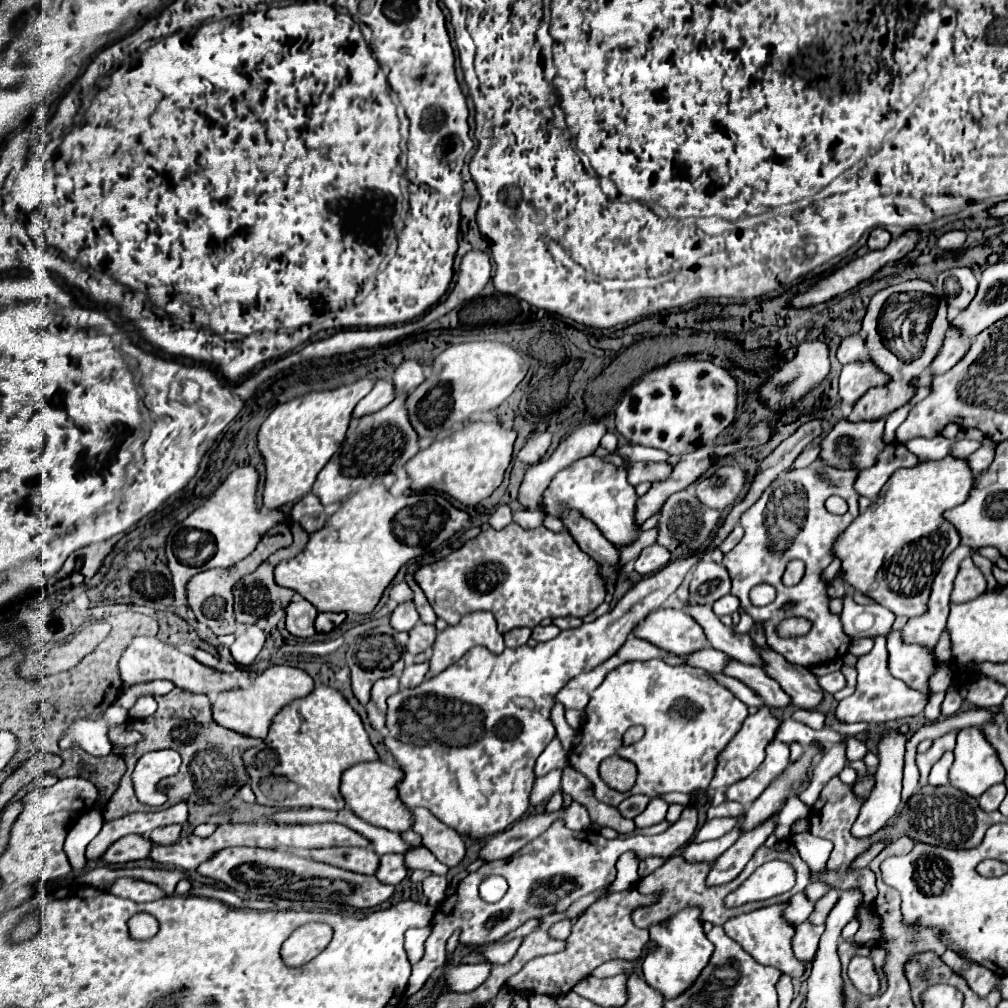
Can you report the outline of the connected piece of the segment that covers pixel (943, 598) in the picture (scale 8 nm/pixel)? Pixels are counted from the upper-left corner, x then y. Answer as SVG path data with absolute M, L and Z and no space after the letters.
M958 546L940 566L940 572L934 578L932 584L932 594L928 600L928 610L926 614L918 618L910 618L906 626L902 628L902 640L906 644L920 644L928 652L934 652L938 638L944 630L946 618L948 618L948 604L950 604L950 592L952 592L952 582L958 572L958 564L962 558L970 556L972 550Z

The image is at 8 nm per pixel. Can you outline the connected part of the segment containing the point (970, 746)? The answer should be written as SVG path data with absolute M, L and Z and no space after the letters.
M976 726L962 728L958 732L958 740L956 740L956 748L954 748L954 764L950 768L950 782L952 782L952 786L960 788L968 796L978 798L990 786L1002 782L1004 776L1006 776L1004 766L1000 764L1000 760L996 756L996 750L990 748L990 744L984 738L984 734L980 732L980 728L976 728Z

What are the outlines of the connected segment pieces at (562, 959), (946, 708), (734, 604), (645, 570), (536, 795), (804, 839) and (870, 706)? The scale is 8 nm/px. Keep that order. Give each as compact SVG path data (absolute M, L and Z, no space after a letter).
M628 888L596 900L592 906L588 906L586 912L578 916L576 924L573 924L564 952L532 958L518 974L509 978L507 985L513 990L530 990L536 994L560 996L570 992L574 984L578 984L596 966L608 960L638 960L642 948L648 942L648 932L636 928L630 920L632 908L636 908L636 904L648 904L648 900L644 900L644 896L636 892L636 888Z
M956 690L946 692L946 698L944 698L942 706L940 706L940 714L942 716L952 716L952 714L956 714L960 710L960 706L962 706L962 696Z
M728 594L728 596L724 596L720 602L714 604L714 614L716 614L716 616L726 616L726 614L734 614L738 608L740 608L738 600L736 600L732 594Z
M652 544L642 550L638 560L634 562L634 570L642 576L648 576L648 574L654 574L660 568L664 568L668 562L670 562L670 552L666 548L662 548L660 544Z
M552 770L546 776L536 778L536 784L534 784L534 790L532 790L532 806L542 804L556 790L560 790L560 778L562 778L562 770Z
M804 832L804 834L794 836L794 844L796 844L800 856L810 866L810 870L820 872L826 868L826 860L828 860L828 842L826 840L814 838L808 832Z
M878 636L874 638L874 648L870 654L858 658L856 664L858 670L858 686L856 692L848 698L844 698L836 708L836 718L842 722L868 722L868 724L880 724L888 720L900 720L906 716L916 716L924 710L928 696L912 690L902 684L902 680L894 678L888 672L888 650L886 650L886 638Z

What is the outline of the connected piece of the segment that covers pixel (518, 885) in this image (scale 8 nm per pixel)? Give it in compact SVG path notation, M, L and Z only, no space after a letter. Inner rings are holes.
M686 806L680 822L676 822L672 828L663 833L651 836L636 834L618 838L618 840L606 840L602 834L596 832L573 832L564 828L564 824L554 824L544 832L544 836L538 836L532 844L524 846L518 854L512 854L510 858L488 862L476 872L468 874L460 884L454 896L446 898L438 912L432 916L430 922L430 936L424 944L424 956L418 964L412 966L412 976L406 988L406 994L416 994L424 982L430 978L430 974L436 968L442 968L444 964L444 946L448 938L442 938L444 934L452 934L454 930L460 930L458 942L462 946L484 946L502 940L508 932L516 930L530 918L542 918L552 912L564 912L574 900L596 892L616 878L616 860L629 850L638 854L639 861L648 857L669 858L682 846L690 842L698 826L698 812L692 806ZM486 872L502 872L508 878L508 892L504 898L496 904L488 904L480 898L478 886L486 878Z

